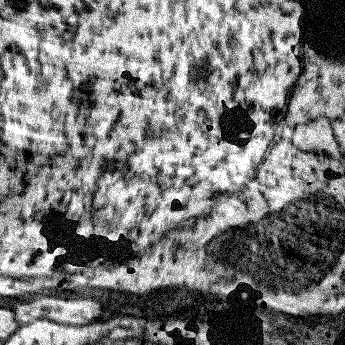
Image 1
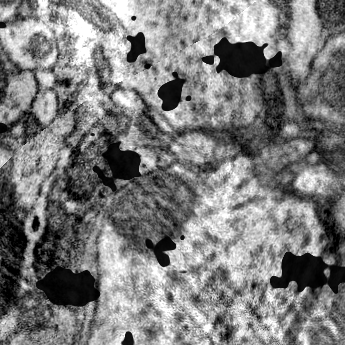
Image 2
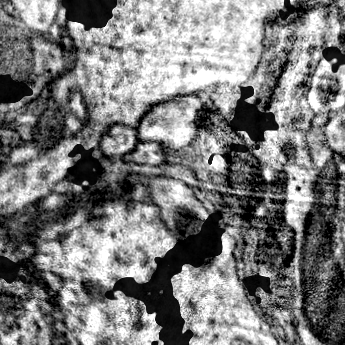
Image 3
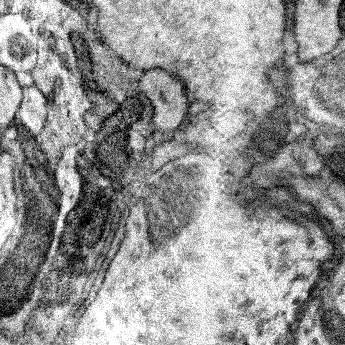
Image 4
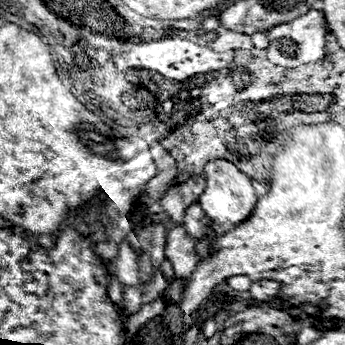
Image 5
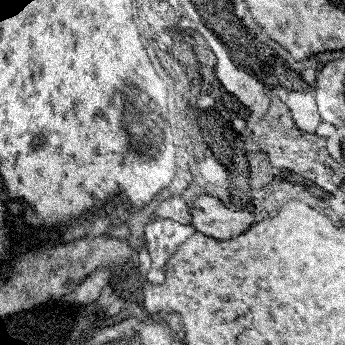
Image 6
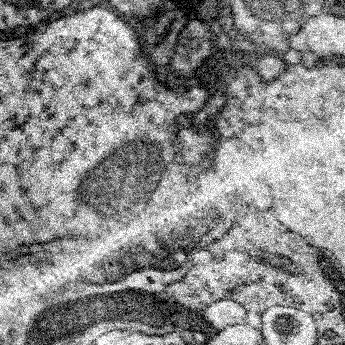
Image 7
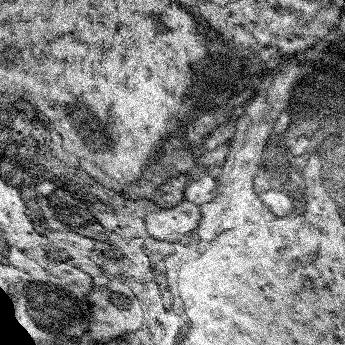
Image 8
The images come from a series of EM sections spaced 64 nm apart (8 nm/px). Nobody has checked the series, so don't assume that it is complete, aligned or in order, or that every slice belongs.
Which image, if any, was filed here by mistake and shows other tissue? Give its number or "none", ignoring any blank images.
1

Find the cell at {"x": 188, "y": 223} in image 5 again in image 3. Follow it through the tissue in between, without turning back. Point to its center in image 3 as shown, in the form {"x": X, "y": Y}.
{"x": 118, "y": 140}

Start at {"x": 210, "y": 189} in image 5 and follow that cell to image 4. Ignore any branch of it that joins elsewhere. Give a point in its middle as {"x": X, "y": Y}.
{"x": 169, "y": 111}

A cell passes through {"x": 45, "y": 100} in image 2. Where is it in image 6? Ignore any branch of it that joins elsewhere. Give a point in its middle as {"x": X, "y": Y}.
{"x": 306, "y": 116}

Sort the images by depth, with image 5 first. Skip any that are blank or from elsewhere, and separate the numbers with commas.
5, 8, 3, 6, 4, 7, 2

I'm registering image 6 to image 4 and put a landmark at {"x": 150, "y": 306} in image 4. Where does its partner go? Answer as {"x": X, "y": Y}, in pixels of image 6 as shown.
{"x": 93, "y": 48}

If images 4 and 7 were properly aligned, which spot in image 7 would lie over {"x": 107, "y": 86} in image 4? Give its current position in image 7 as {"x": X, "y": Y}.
{"x": 254, "y": 239}

